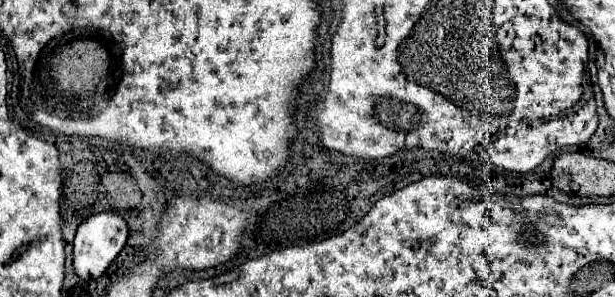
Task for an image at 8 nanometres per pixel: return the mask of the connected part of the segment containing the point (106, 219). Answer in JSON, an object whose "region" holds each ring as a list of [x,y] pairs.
{"region":[[[101,212],[83,220],[73,240],[73,268],[81,280],[97,280],[123,250],[127,240],[127,224],[117,212]]]}

